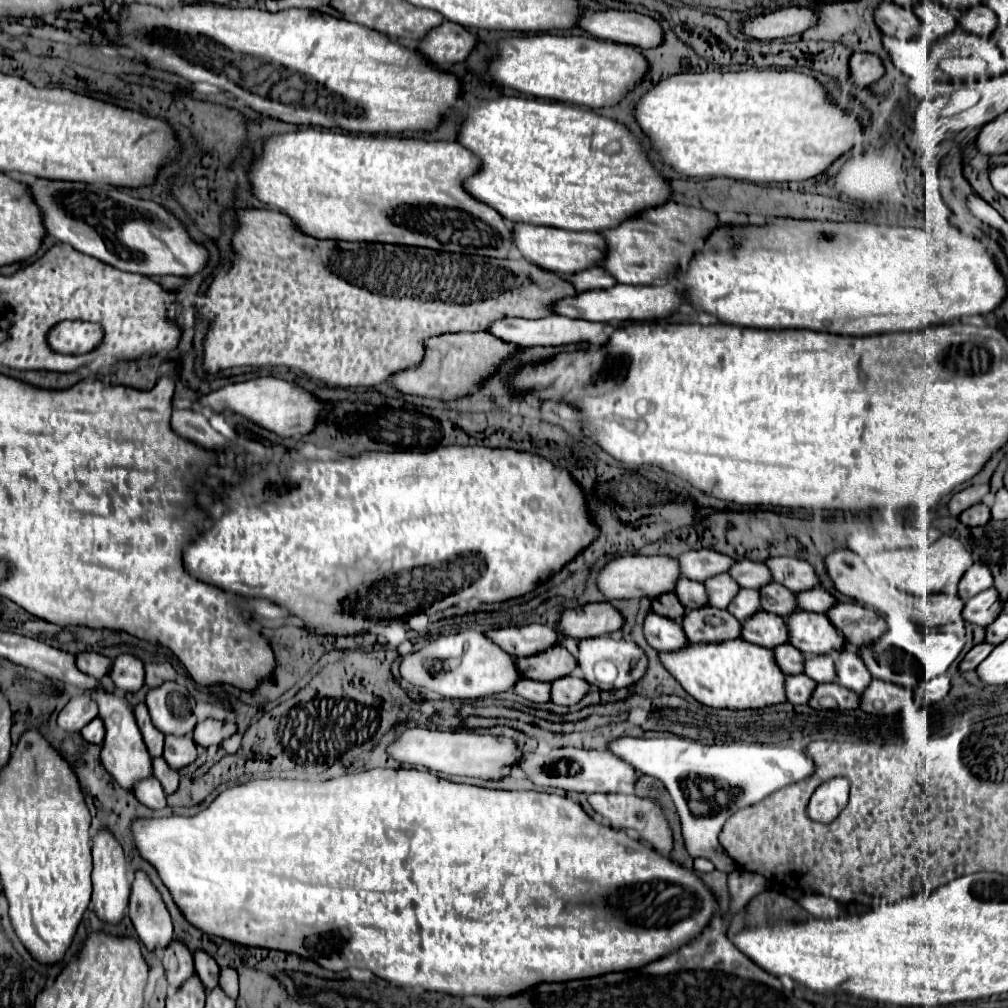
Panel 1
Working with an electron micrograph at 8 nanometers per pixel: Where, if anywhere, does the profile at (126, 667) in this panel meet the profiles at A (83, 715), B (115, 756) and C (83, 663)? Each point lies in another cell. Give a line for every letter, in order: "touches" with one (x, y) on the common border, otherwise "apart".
A: apart
B: touches (117, 690)
C: touches (109, 669)

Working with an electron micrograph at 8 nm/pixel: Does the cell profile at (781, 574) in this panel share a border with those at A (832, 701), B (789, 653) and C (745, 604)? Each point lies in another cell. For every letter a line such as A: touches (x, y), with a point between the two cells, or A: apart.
A: apart
B: apart
C: apart

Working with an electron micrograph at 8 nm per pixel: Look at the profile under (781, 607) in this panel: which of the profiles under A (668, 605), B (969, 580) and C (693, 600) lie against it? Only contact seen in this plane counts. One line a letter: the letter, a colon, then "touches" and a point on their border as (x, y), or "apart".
A: apart
B: apart
C: apart

